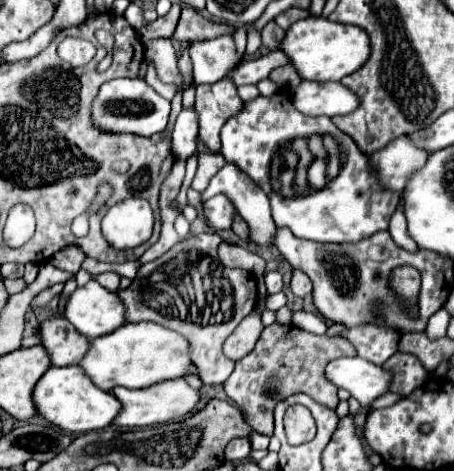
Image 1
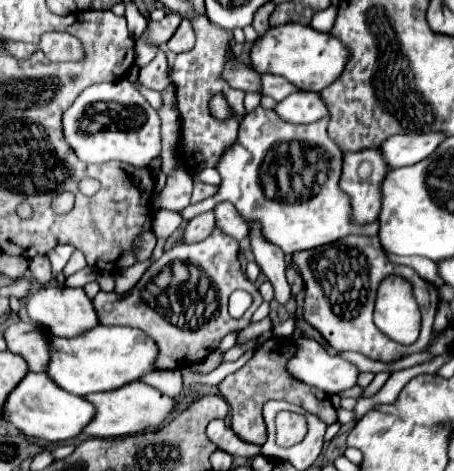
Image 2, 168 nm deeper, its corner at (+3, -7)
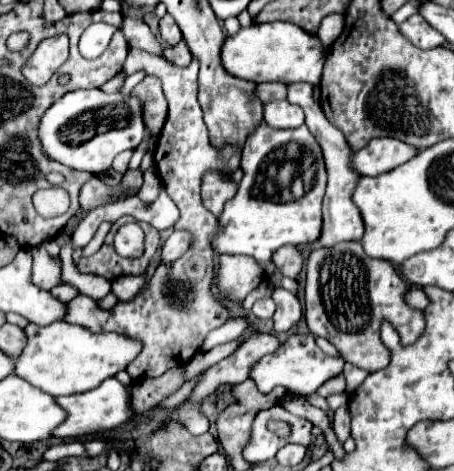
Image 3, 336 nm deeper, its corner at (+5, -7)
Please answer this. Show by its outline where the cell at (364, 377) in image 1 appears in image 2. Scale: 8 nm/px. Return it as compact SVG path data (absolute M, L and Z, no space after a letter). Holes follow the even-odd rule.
M292 338L296 352L288 358L288 374L308 386L314 386L326 394L338 394L340 390L356 384L358 370L340 356L330 356L322 344L312 338Z

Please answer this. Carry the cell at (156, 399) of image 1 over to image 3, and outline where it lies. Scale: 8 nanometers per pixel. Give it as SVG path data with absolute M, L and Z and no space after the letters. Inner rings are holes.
M116 378L104 380L96 390L82 392L82 394L72 394L72 396L60 396L56 402L68 412L68 418L64 424L60 424L54 430L56 438L78 438L78 436L88 436L88 434L98 434L106 430L114 430L120 424L128 422L136 412L130 402L130 392L126 390L124 384L120 384Z

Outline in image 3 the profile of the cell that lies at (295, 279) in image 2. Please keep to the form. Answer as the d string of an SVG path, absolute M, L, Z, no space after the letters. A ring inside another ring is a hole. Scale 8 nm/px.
M294 246L280 248L280 250L272 256L272 260L274 260L274 264L278 266L278 270L280 270L284 276L292 278L292 280L296 280L296 276L300 274L300 270L302 270L302 266L304 266L304 260L302 260L298 248L294 248Z

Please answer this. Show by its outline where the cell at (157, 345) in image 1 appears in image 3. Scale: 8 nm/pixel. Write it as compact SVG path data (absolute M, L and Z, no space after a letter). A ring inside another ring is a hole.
M64 320L54 322L50 326L28 324L26 328L28 344L20 358L14 360L20 378L28 380L36 388L48 392L50 396L70 396L98 388L102 380L116 376L122 372L142 350L142 342L130 336L114 334L114 332L90 332L88 328L68 324Z

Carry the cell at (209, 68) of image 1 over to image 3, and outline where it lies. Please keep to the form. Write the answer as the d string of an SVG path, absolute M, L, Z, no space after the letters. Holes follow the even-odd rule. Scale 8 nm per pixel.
M256 84L254 88L254 96L258 96L258 100L262 100L262 104L274 102L274 100L284 100L286 98L286 84Z

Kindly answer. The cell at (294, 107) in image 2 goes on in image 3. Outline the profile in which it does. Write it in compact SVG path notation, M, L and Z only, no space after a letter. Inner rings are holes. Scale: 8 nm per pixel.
M288 100L270 102L264 106L264 120L272 128L298 128L304 124L304 112Z

